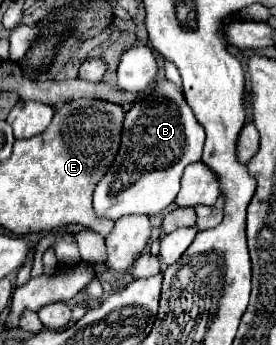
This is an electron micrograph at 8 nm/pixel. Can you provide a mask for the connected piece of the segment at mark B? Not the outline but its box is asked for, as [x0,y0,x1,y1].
[94,78,204,220]

